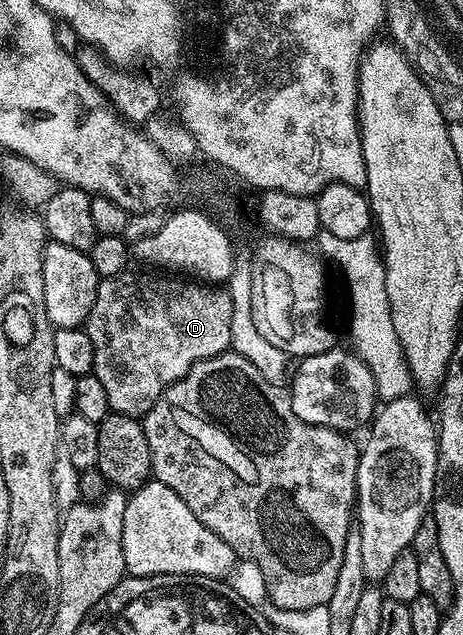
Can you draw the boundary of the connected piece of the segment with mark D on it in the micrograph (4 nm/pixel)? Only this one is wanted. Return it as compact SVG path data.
M126 271L116 277L100 278L93 306L83 326L91 339L91 347L95 349L92 376L103 383L110 410L138 419L144 418L151 407L155 407L161 392L181 378L191 366L226 352L231 337L231 301L224 288L193 279L157 276L161 277L144 277L141 273Z

